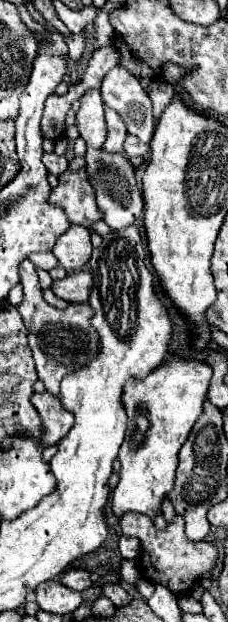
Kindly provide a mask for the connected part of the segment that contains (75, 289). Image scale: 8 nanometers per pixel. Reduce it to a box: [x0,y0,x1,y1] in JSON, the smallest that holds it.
[51,271,93,303]

